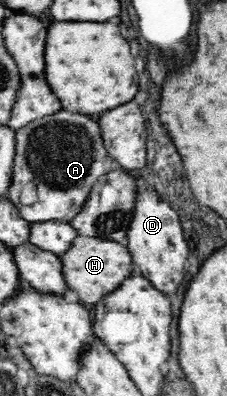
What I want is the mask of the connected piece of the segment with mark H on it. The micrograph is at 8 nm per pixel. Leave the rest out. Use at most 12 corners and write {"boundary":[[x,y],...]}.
{"boundary":[[77,235],[60,256],[62,279],[93,305],[130,275],[130,252]]}

